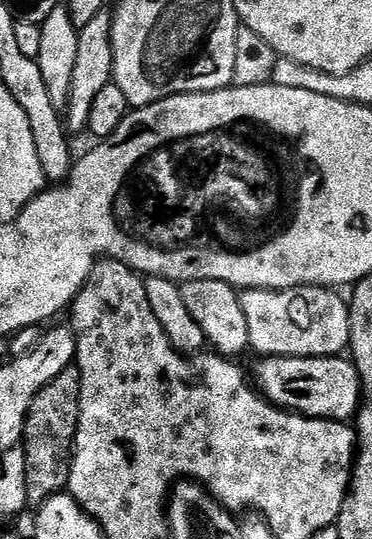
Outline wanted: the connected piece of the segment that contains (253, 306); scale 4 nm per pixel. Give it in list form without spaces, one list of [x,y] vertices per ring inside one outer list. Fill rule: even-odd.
[[[294,287],[293,289],[285,289],[284,291],[266,291],[265,289],[253,289],[252,291],[243,291],[240,294],[239,300],[241,301],[241,313],[245,313],[245,325],[249,329],[249,347],[250,350],[253,352],[256,351],[256,356],[259,357],[266,357],[269,355],[276,355],[277,357],[325,357],[326,355],[334,355],[336,357],[342,356],[344,352],[350,348],[351,345],[351,308],[349,306],[348,300],[346,298],[343,299],[338,290],[332,289],[330,287]]]

